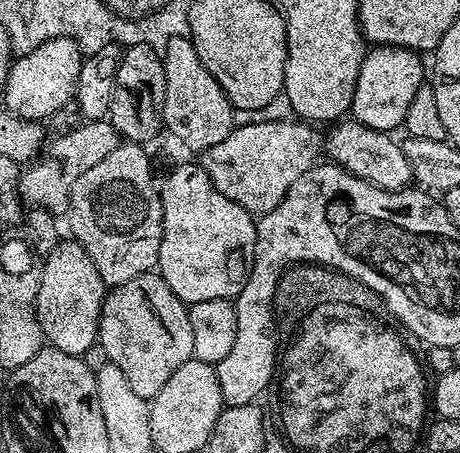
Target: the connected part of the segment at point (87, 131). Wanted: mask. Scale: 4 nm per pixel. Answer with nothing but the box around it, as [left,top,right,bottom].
[20,119,122,211]

